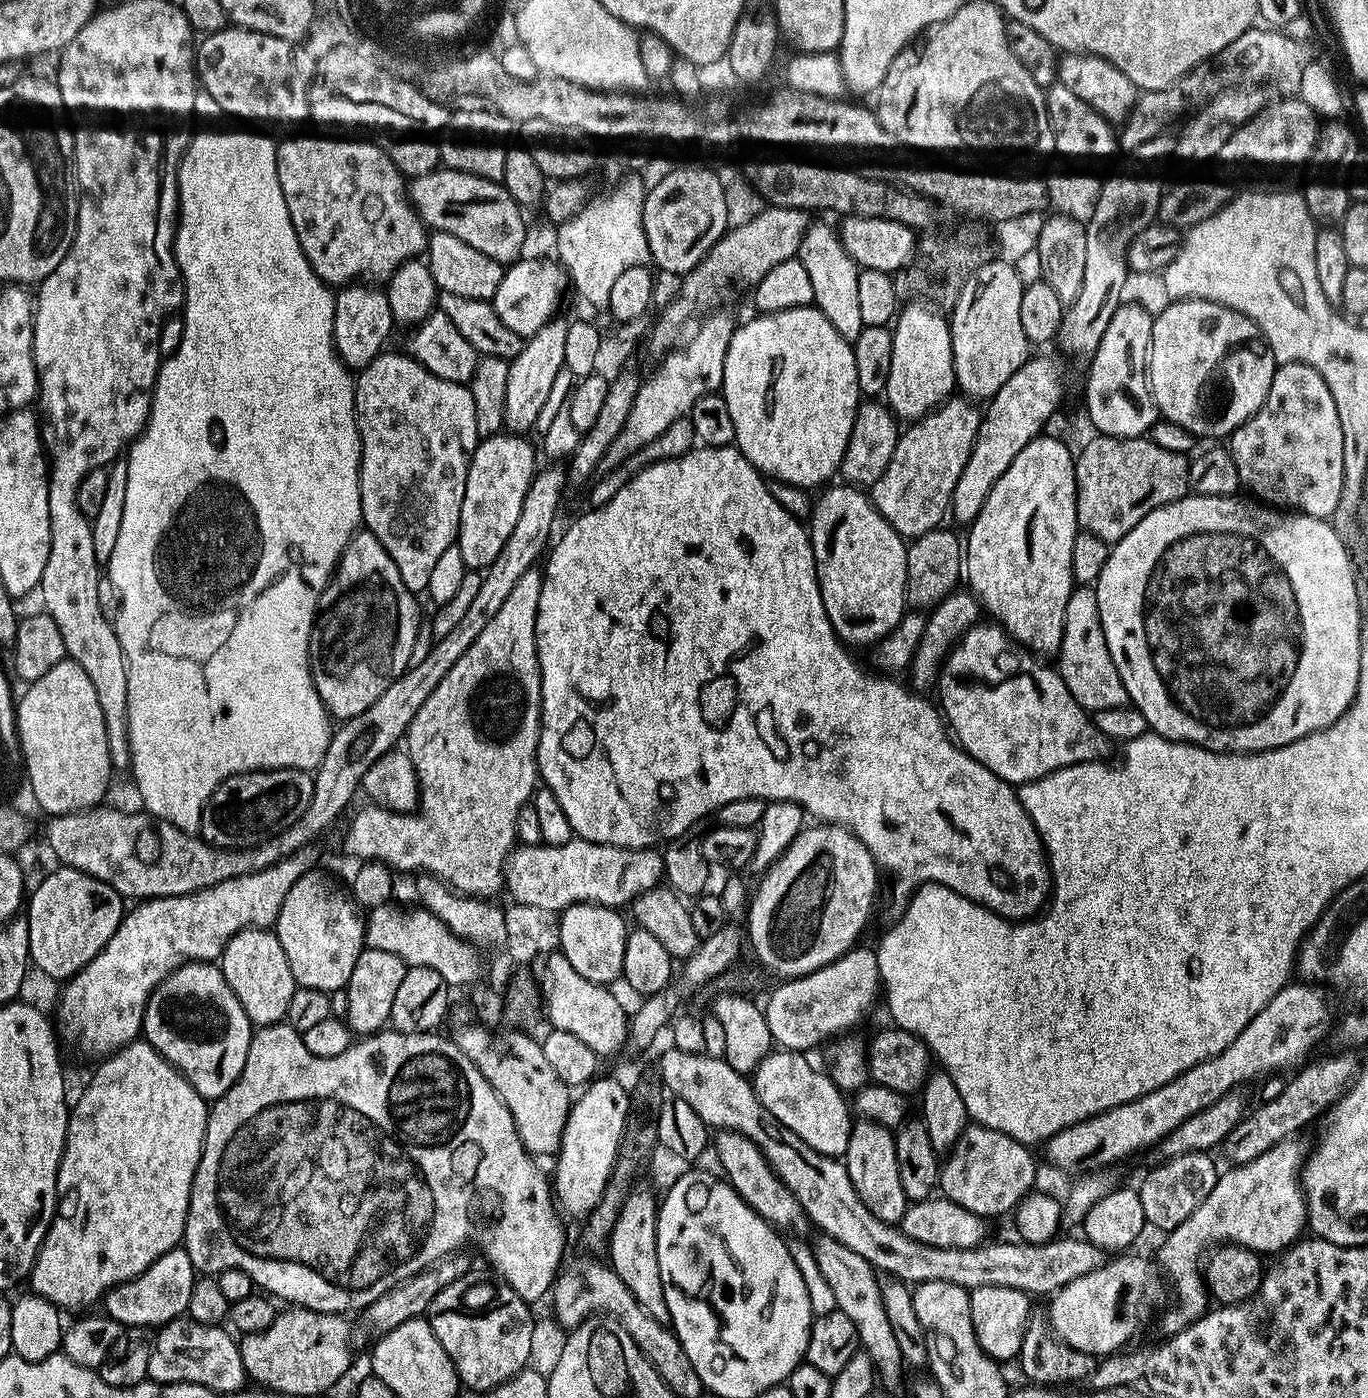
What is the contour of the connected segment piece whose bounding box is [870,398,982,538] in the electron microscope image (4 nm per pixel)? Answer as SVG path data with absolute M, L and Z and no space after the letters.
M956 399L945 400L927 416L909 423L901 431L900 441L896 443L892 461L888 463L884 473L870 485L870 499L873 506L884 515L886 522L890 522L890 526L894 526L898 535L905 538L921 536L923 532L928 532L941 523L940 515L943 512L945 515L949 511L954 486L970 458L972 447L976 444L976 435L982 419L981 413L976 413L968 405L971 403L967 399Z

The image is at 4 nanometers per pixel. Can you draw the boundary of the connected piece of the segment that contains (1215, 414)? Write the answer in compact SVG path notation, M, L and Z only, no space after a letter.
M1215 299L1172 300L1160 313L1155 313L1150 349L1152 401L1163 419L1182 426L1193 437L1231 437L1264 404L1277 367L1272 346L1264 339L1264 333L1256 322L1217 304Z

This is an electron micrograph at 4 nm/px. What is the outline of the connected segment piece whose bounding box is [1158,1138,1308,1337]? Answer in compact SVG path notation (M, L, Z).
M1296 1138L1283 1140L1266 1150L1266 1154L1254 1158L1254 1162L1229 1167L1229 1172L1221 1171L1214 1190L1202 1198L1202 1206L1198 1206L1182 1226L1163 1237L1158 1264L1164 1272L1168 1271L1172 1288L1176 1291L1172 1309L1160 1320L1165 1337L1193 1324L1209 1307L1210 1296L1201 1264L1207 1244L1216 1246L1221 1242L1231 1242L1257 1254L1280 1254L1301 1239L1303 1232L1300 1231L1305 1231L1308 1222L1308 1201L1302 1187L1306 1148L1298 1141Z

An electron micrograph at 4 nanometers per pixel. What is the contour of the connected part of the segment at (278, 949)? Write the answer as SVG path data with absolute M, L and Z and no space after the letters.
M246 928L239 932L228 940L218 967L238 1002L242 1002L242 1010L246 1010L253 1026L279 1024L287 1017L290 998L294 998L298 985L275 931Z

